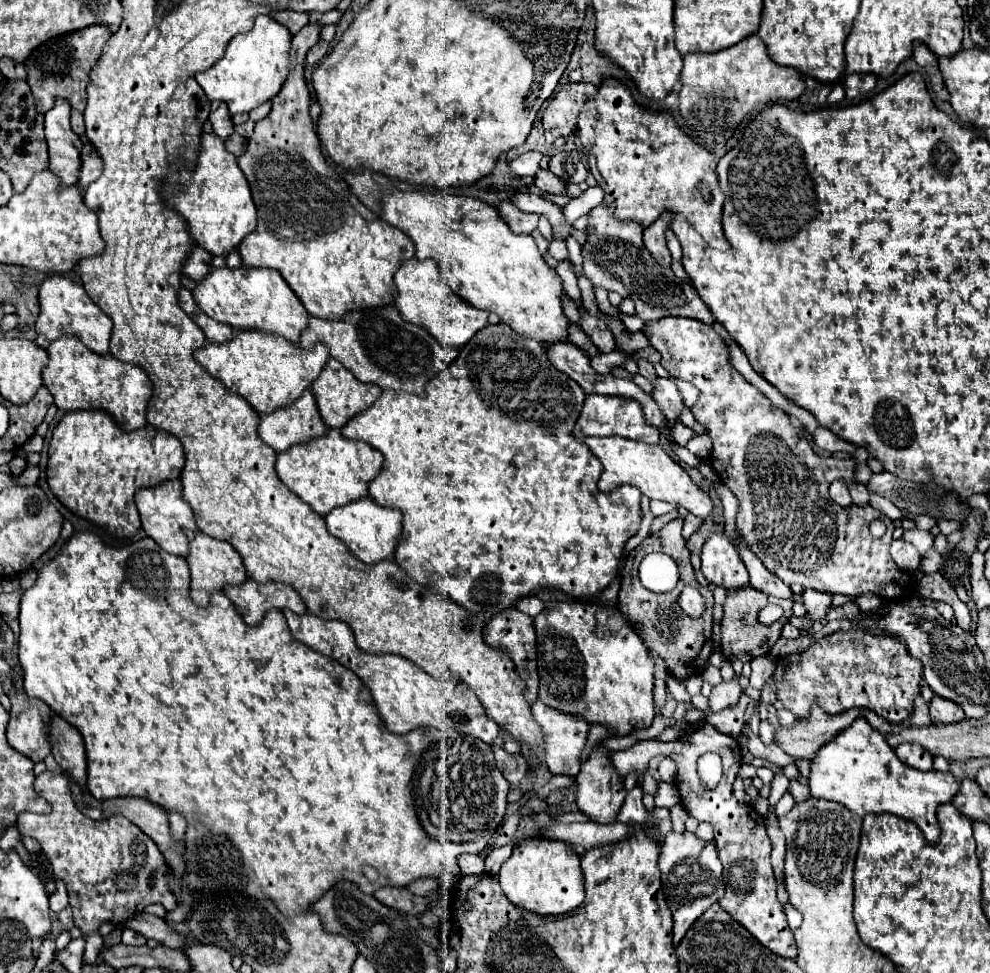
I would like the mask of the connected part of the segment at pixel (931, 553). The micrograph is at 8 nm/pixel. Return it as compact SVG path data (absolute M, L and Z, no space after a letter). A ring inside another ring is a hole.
M930 549L922 556L920 562L920 569L923 574L934 573L941 570L943 559L935 549Z

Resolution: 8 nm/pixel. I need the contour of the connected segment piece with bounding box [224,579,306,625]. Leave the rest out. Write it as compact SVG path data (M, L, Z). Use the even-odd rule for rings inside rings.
M248 579L244 585L226 587L224 593L236 605L236 611L242 615L246 625L258 625L264 619L264 613L270 609L290 609L298 615L306 613L306 605L298 591L284 583L256 583Z

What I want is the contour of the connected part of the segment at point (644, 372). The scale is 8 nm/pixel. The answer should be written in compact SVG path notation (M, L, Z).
M636 359L636 363L638 363L638 373L642 375L642 377L646 377L648 381L654 381L658 375L656 375L656 371L654 371L654 365L650 363L650 361L646 361L646 359Z

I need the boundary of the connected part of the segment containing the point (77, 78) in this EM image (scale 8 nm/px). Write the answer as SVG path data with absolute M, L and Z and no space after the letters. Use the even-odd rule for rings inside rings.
M92 25L86 29L80 29L70 35L56 37L48 43L44 43L38 51L34 51L28 61L28 83L32 89L32 95L36 99L36 109L40 113L46 113L56 97L64 97L72 105L72 129L76 135L84 135L84 109L86 109L86 85L90 69L98 63L98 57L102 53L104 43L108 41L110 33L106 31L106 25Z

